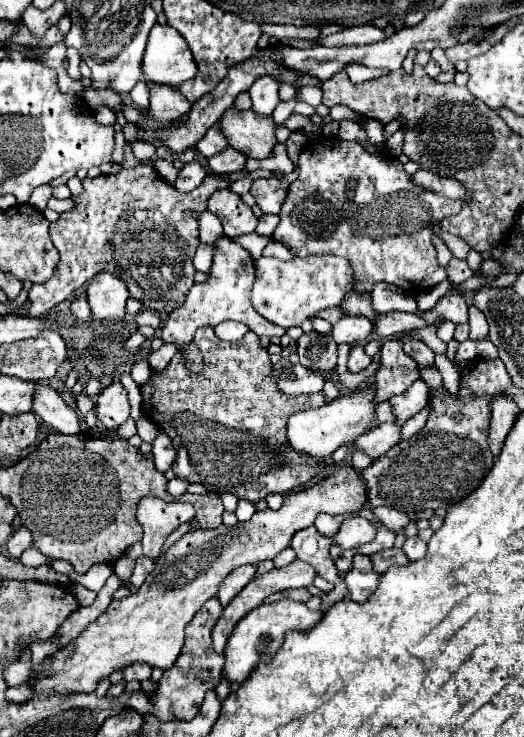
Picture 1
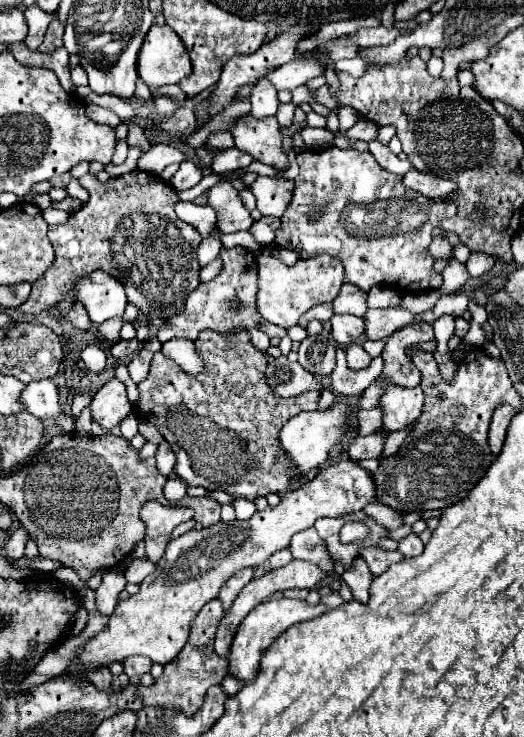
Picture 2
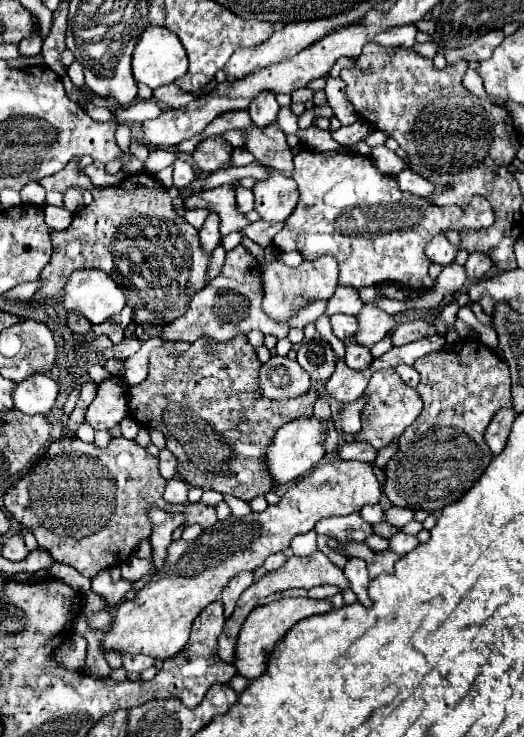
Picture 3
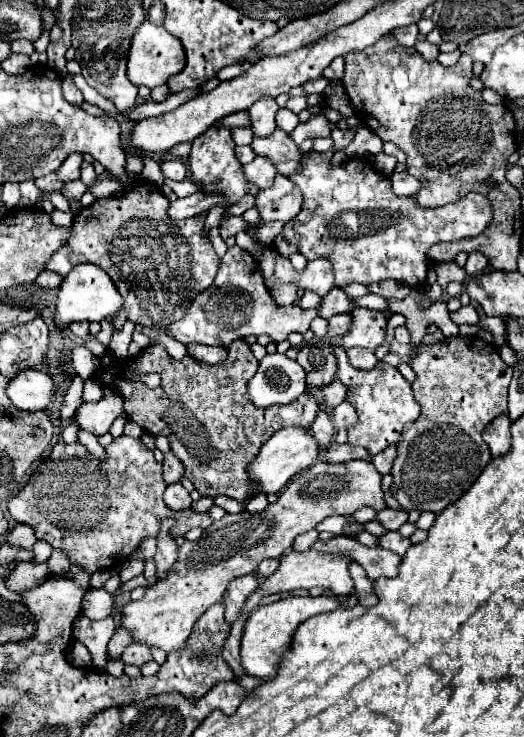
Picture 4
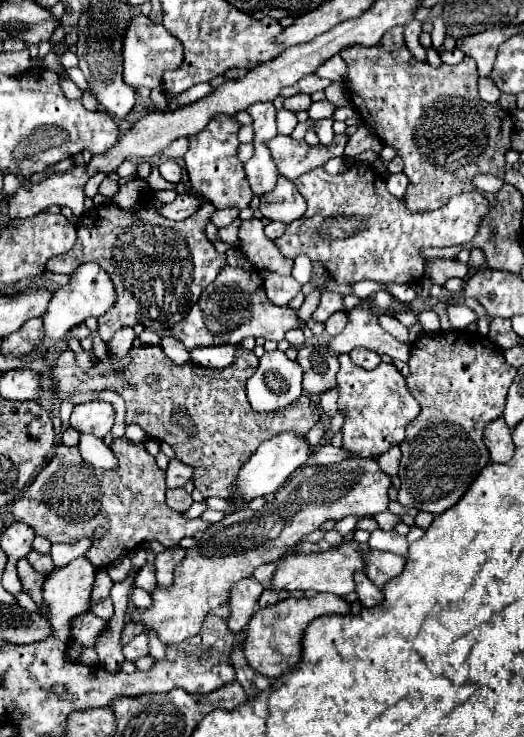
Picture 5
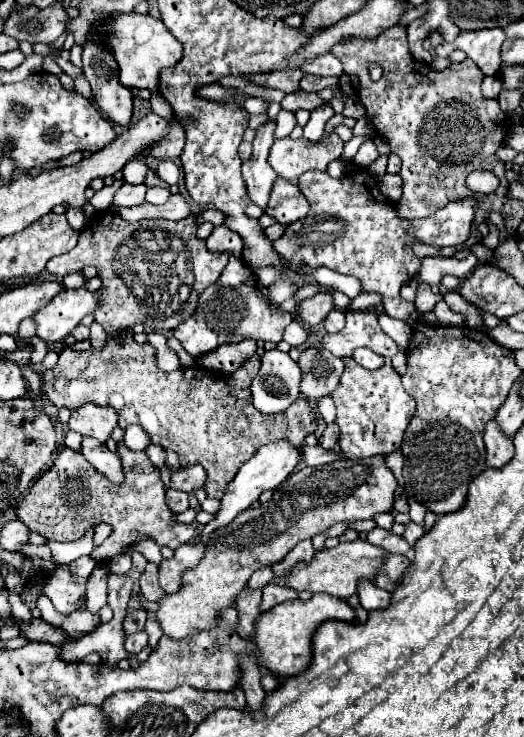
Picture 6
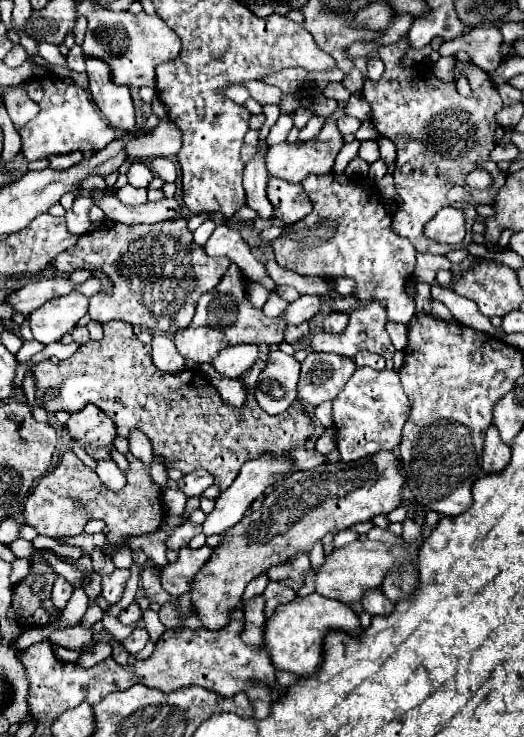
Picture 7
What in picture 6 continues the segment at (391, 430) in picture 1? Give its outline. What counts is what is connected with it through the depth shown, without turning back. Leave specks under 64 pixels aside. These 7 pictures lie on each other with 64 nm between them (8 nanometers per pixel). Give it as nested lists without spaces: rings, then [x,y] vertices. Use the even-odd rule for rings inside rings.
[[[302,446],[302,458],[306,460],[306,466],[318,466],[334,462],[338,456],[332,450],[324,450],[320,446]]]

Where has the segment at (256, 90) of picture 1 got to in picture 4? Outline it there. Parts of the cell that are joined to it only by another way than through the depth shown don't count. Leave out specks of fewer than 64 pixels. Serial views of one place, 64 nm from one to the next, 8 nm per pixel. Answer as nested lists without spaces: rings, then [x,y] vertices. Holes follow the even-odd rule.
[[[258,100],[256,104],[252,104],[252,108],[248,110],[250,118],[252,118],[252,130],[258,138],[266,138],[276,130],[276,112],[278,112],[278,104],[274,100]]]

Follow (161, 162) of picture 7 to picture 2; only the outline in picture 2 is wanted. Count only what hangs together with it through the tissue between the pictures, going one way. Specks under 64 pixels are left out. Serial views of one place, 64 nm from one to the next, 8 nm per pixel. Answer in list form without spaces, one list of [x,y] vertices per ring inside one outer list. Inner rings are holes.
[[[184,160],[178,168],[178,172],[172,176],[170,186],[180,192],[180,190],[188,190],[188,188],[196,186],[200,180],[202,180],[202,172],[200,172],[198,164],[194,164],[190,160]]]

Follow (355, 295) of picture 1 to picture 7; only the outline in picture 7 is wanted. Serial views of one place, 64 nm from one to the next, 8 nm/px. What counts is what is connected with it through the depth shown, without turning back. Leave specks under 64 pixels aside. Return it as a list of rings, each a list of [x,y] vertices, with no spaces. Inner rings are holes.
[[[300,296],[298,300],[290,302],[288,308],[280,314],[286,324],[302,324],[314,320],[314,316],[320,312],[322,300],[318,296]]]

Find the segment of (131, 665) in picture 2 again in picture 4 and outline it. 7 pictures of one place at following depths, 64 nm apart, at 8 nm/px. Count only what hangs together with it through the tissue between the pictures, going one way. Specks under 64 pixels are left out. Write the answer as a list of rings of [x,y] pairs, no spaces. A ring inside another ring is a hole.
[[[134,642],[134,644],[126,646],[126,650],[122,652],[122,660],[124,660],[124,664],[142,666],[144,662],[152,660],[152,654],[150,654],[150,648],[144,642]]]

